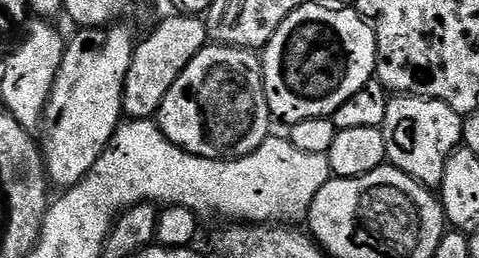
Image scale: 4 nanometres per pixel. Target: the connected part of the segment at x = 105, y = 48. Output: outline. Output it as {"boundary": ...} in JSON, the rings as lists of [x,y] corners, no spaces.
{"boundary":[[[117,25],[99,29],[82,28],[72,38],[68,38],[63,55],[63,63],[59,67],[59,75],[55,79],[55,87],[49,96],[49,105],[45,108],[43,122],[43,156],[46,174],[54,186],[61,185],[62,190],[72,189],[80,181],[88,177],[95,167],[99,155],[107,147],[113,133],[123,120],[121,96],[123,83],[127,79],[127,67],[131,67],[135,37]]]}

